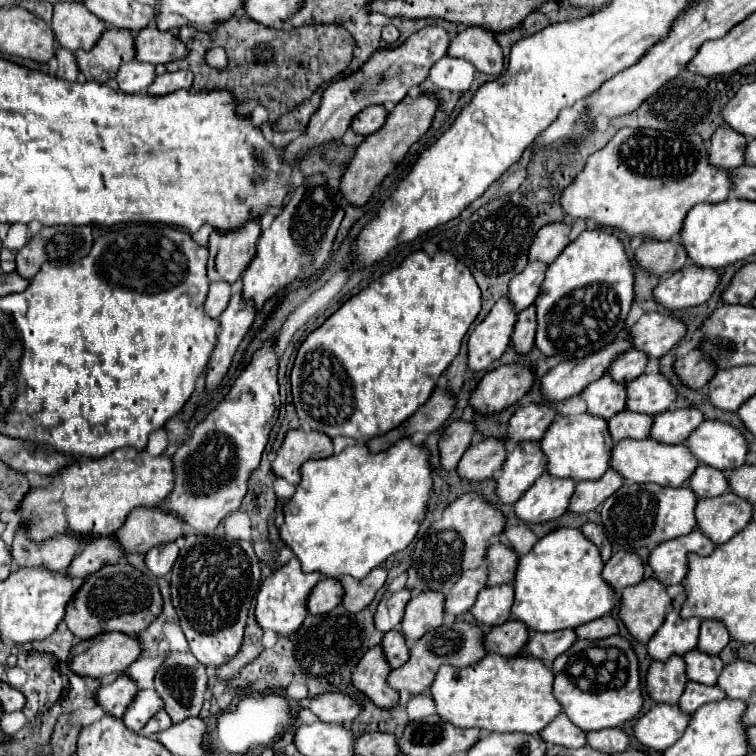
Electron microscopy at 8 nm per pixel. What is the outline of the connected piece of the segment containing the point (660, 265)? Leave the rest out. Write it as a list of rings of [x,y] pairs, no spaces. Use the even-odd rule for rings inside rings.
[[[648,240],[636,250],[636,260],[642,268],[664,276],[666,272],[680,270],[688,254],[684,252],[684,246],[680,242],[662,242],[662,240]]]

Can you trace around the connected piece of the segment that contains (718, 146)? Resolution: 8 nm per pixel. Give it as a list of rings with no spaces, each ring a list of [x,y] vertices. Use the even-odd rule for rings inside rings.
[[[722,124],[710,140],[710,162],[714,166],[734,170],[744,164],[744,148],[748,144],[746,136],[740,136],[740,132],[732,132],[732,128],[724,128]]]

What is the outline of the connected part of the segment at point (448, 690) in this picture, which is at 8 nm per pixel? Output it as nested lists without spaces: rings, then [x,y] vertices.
[[[486,654],[480,662],[466,666],[466,668],[452,668],[442,666],[436,674],[434,684],[430,686],[438,716],[458,728],[480,728],[484,732],[526,732],[534,734],[540,732],[556,718],[562,708],[560,702],[552,696],[552,666],[542,664],[528,654],[518,654],[514,658],[504,658],[500,654]]]

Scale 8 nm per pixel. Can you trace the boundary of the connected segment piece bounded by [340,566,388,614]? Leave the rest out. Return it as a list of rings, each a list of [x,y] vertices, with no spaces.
[[[382,566],[374,568],[364,580],[352,580],[352,576],[342,576],[340,582],[346,590],[342,606],[348,608],[348,612],[354,612],[354,614],[360,612],[362,608],[366,608],[374,600],[376,592],[384,586],[386,576],[388,576],[388,572]]]

